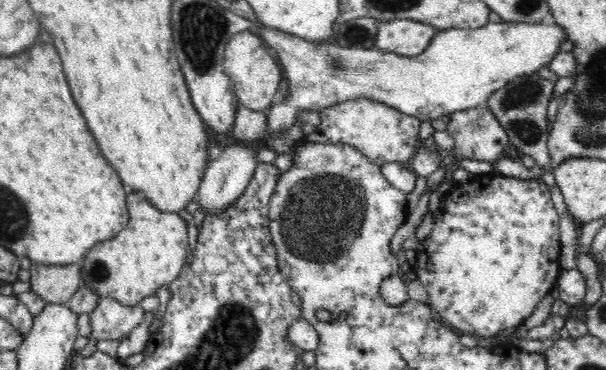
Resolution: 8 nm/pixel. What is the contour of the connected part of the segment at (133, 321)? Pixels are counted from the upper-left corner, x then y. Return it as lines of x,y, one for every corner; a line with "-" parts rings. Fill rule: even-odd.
100,297
98,306
90,314
91,335
96,341
121,340
128,337
144,319
140,306
128,307
110,297

